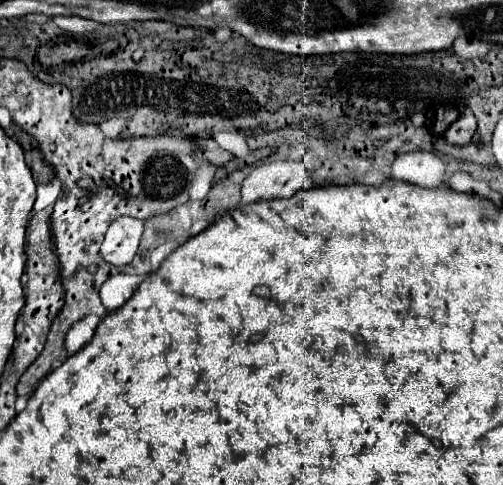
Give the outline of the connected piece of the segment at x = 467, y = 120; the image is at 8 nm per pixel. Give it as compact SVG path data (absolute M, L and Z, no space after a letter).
M465 113L465 115L461 115L453 125L447 127L445 137L447 137L447 141L453 143L453 145L467 145L467 143L471 141L475 129L477 129L477 119L475 119L475 115L473 115L473 113Z

